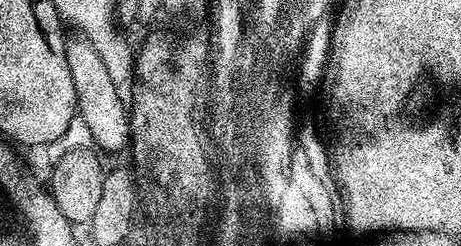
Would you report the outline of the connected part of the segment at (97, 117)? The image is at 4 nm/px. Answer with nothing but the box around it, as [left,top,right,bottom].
[64,33,130,152]

